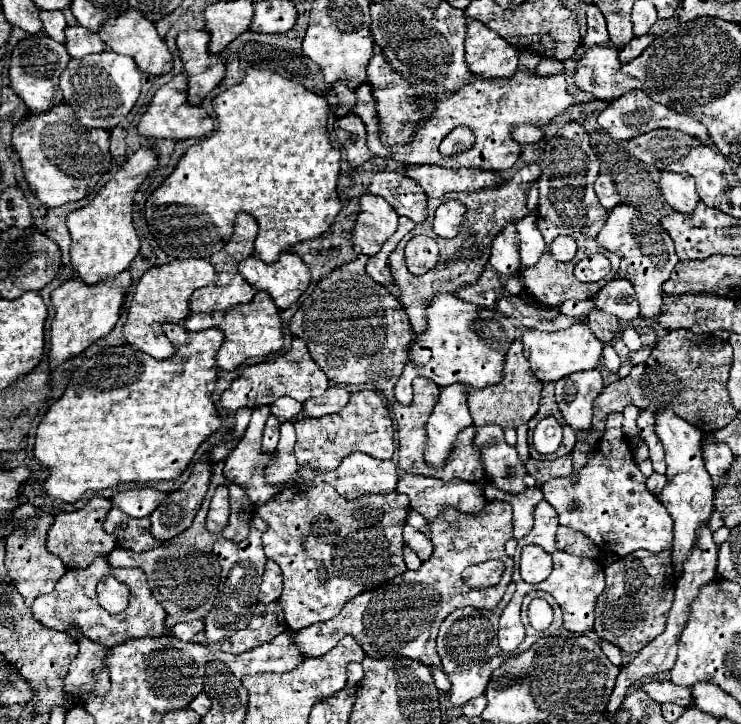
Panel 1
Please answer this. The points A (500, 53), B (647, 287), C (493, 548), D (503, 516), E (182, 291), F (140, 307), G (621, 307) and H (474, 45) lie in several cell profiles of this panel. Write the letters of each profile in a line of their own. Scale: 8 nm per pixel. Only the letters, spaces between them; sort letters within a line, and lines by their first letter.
A H
B
C D
E F
G

